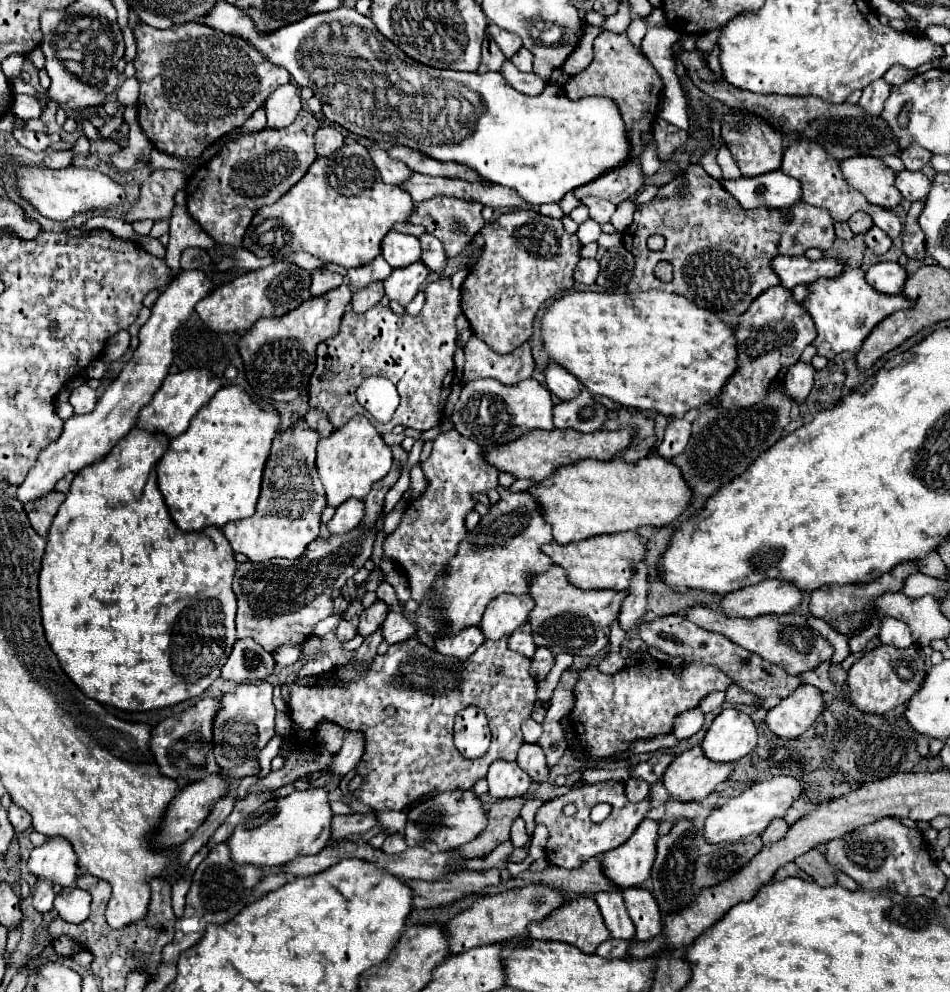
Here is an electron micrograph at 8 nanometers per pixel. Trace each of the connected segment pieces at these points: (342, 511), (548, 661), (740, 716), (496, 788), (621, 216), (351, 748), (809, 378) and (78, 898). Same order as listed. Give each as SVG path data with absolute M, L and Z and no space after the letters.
M350 498L350 502L344 502L338 506L334 518L326 524L330 534L346 534L354 530L360 524L360 518L364 514L364 502L358 502L356 498Z
M540 646L536 650L536 654L532 656L532 676L536 680L544 680L554 664L556 664L554 652L550 648L546 648L546 646Z
M724 708L708 728L702 750L714 762L736 762L758 744L754 720L736 708Z
M502 760L490 764L486 780L490 786L490 796L494 798L524 796L530 786L530 776L516 762L502 762Z
M624 200L622 204L618 204L614 216L610 218L610 222L614 224L614 228L620 230L620 232L624 232L626 226L630 226L630 222L632 222L634 210L636 210L636 202L634 200Z
M346 732L344 744L340 748L340 752L334 756L334 762L330 766L330 772L336 776L344 776L348 774L362 758L364 750L366 750L366 740L362 738L362 732Z
M796 362L788 372L786 372L786 378L784 378L784 390L786 394L796 400L796 402L802 402L808 398L810 390L812 390L812 384L814 384L814 368L812 364L804 364L804 362Z
M66 888L62 894L56 896L54 900L54 910L58 912L58 916L66 922L72 924L80 924L88 918L90 914L90 894L82 888Z

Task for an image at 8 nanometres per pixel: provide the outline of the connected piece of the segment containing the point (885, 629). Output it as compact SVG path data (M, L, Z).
M884 618L880 634L878 634L880 642L886 646L894 646L898 650L906 650L912 646L912 632L910 628L896 618Z

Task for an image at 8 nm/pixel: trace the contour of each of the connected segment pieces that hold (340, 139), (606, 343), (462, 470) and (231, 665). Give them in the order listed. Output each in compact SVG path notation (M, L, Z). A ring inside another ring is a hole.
M322 126L316 132L316 154L318 156L332 156L338 148L346 142L344 134L334 126Z
M662 290L640 294L568 292L542 310L540 334L546 354L574 374L592 394L606 396L628 408L656 410L666 416L684 416L690 410L712 404L724 382L736 370L736 340L732 328L710 310Z
M456 430L438 434L430 458L420 462L420 468L428 480L428 488L406 508L398 528L384 540L386 558L398 564L398 568L406 574L412 598L418 604L430 596L434 582L442 578L446 570L446 562L454 558L462 538L466 538L466 514L476 506L474 494L496 490L500 474L496 466L486 462L484 448L464 438Z
M252 638L236 640L230 658L222 666L222 678L234 684L246 682L262 682L274 670L274 656L266 652Z

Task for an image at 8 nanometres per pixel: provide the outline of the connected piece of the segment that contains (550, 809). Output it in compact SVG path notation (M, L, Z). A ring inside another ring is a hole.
M616 780L588 784L588 786L580 788L580 792L570 792L570 794L558 796L558 798L542 804L540 810L536 812L536 822L544 824L550 832L550 838L548 838L548 844L546 844L546 858L560 868L578 868L588 858L606 854L606 852L622 846L632 836L636 826L644 820L648 810L650 810L650 800L642 800L638 804L632 804L626 798L624 782L616 782ZM598 802L612 802L612 808L614 808L612 816L608 816L602 824L590 822L590 808L596 806ZM566 804L576 806L574 816L566 816L562 812L562 808Z

